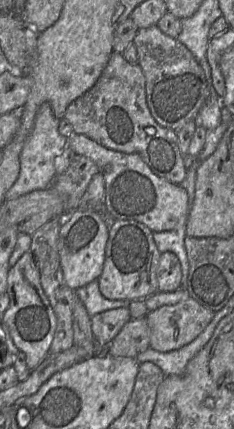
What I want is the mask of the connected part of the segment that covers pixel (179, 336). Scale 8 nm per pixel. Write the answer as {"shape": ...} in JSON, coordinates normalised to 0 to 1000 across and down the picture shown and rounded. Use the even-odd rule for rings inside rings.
{"shape":[[[816,690],[637,725],[620,744],[641,769],[641,811],[679,821],[769,814],[885,762],[915,732]]]}

